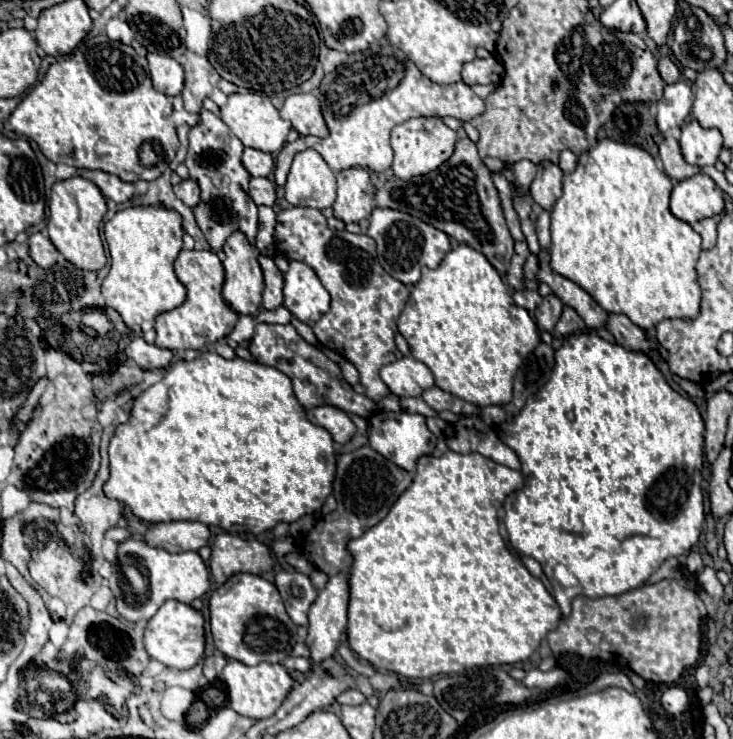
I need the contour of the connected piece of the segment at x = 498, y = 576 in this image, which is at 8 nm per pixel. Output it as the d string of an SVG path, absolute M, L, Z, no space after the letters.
M445 452L443 456L421 456L417 460L417 474L411 482L411 486L397 498L397 502L391 506L389 514L369 528L363 536L357 540L351 540L347 544L347 550L353 556L353 564L349 570L349 624L347 624L347 642L349 648L363 660L371 662L371 665L379 673L394 673L409 680L427 680L439 675L451 675L467 668L479 668L479 666L497 666L497 664L515 664L527 660L539 646L539 642L557 628L561 610L555 602L555 598L545 590L543 582L539 578L533 578L529 570L507 550L505 540L499 532L499 516L497 510L503 504L505 496L513 492L513 488L521 488L521 472L511 470L507 466L501 466L477 452L473 454L457 454L457 452Z

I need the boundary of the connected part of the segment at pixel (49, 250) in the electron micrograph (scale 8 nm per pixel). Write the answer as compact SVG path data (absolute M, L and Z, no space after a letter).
M35 232L29 236L29 254L33 258L33 262L41 268L49 268L55 264L59 252L57 248L51 244L51 240L41 234L41 232Z

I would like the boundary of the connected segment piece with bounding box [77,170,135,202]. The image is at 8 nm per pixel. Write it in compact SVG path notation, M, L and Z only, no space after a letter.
M77 170L77 174L83 176L83 178L87 178L87 180L91 180L93 184L97 184L97 188L101 190L101 194L105 198L115 200L115 202L125 202L127 198L135 196L133 184L123 182L117 176L107 174L103 170Z

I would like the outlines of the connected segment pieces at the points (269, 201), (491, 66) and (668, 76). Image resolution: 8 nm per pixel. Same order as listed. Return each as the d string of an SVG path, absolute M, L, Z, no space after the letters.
M251 178L249 196L257 206L273 206L275 204L275 186L269 178Z
M495 56L491 58L475 58L473 62L467 62L461 70L461 78L465 84L473 86L473 84L491 84L501 80L499 76L499 60Z
M659 58L657 68L659 68L659 74L665 80L665 84L673 84L673 82L677 82L681 78L681 72L679 72L677 64L673 60L669 60L669 58Z

